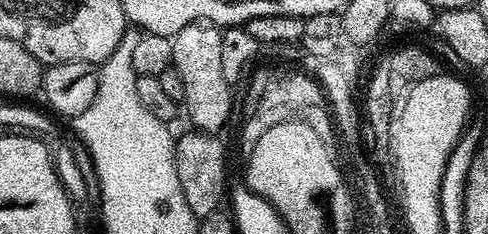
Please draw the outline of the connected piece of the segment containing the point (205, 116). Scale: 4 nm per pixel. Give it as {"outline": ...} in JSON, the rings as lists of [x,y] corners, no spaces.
{"outline":[[[208,23],[189,24],[173,39],[173,67],[184,81],[185,105],[191,124],[197,131],[216,134],[227,122],[232,110],[232,86],[225,81],[221,69],[221,43],[223,31]]]}

